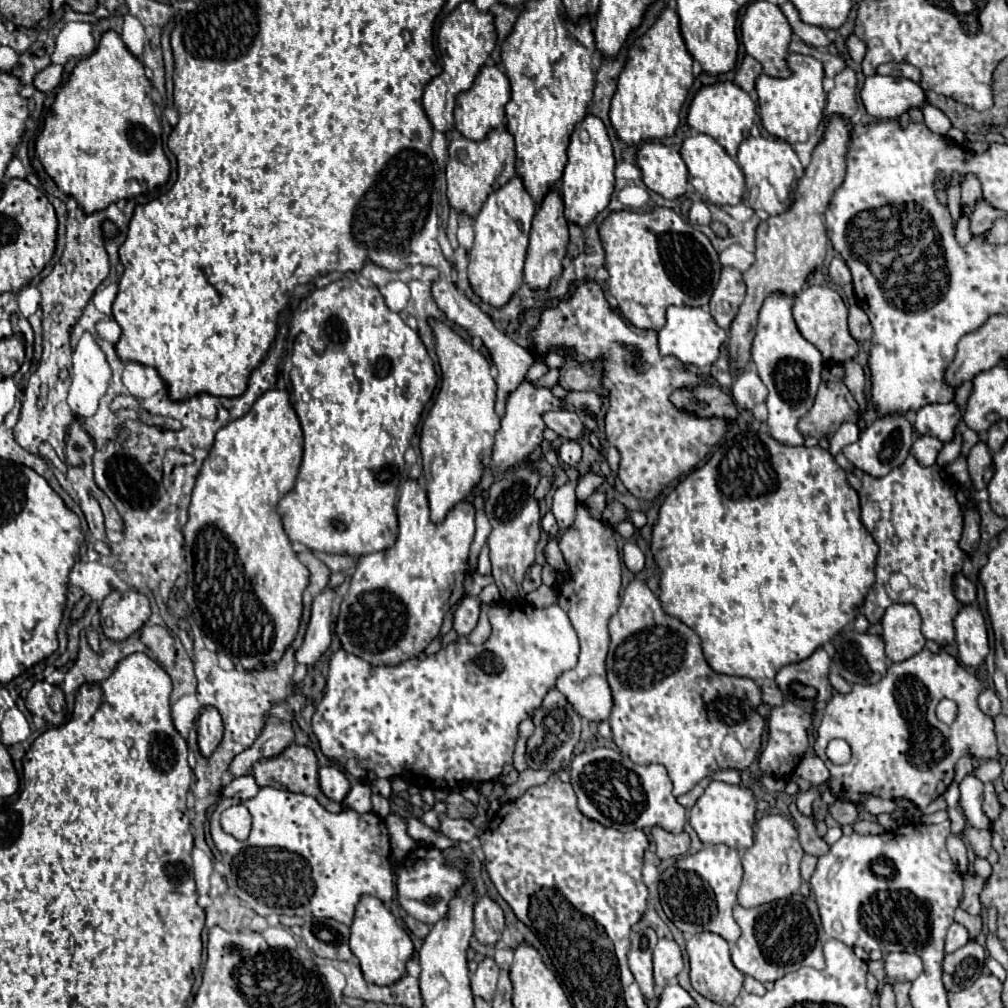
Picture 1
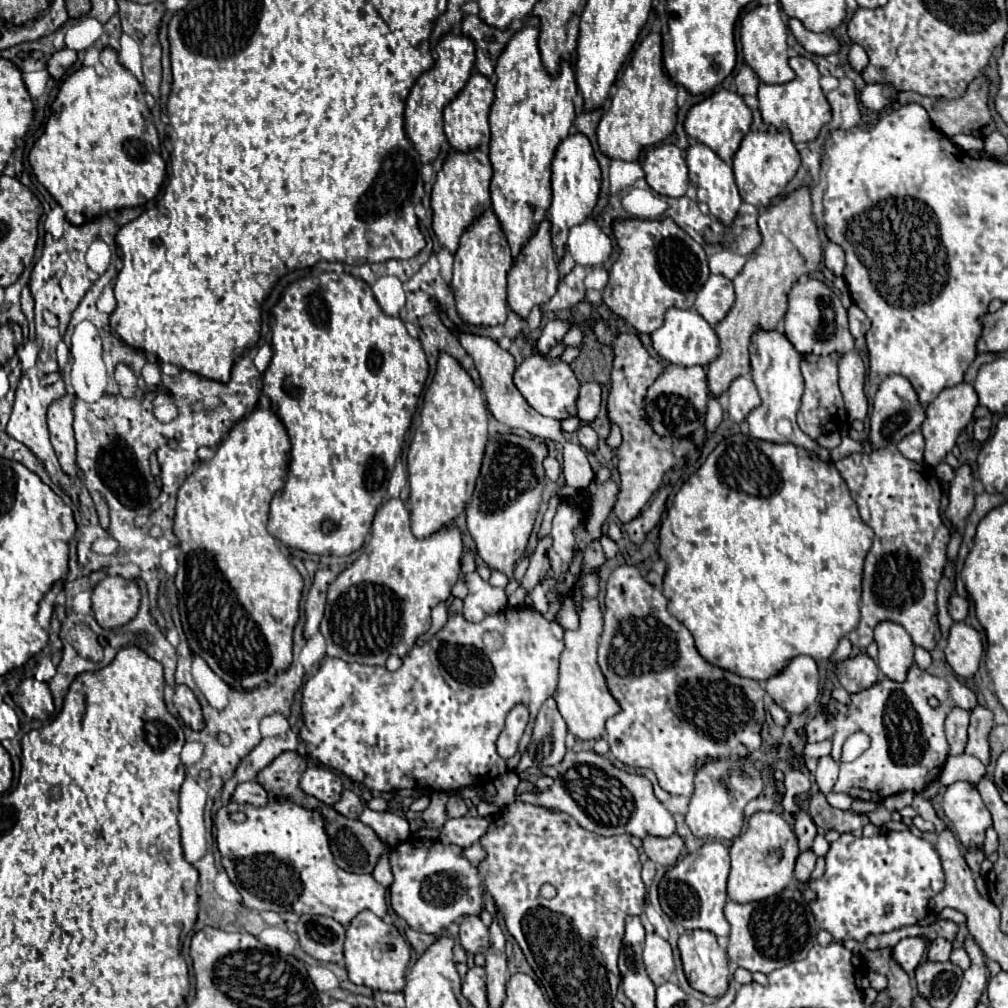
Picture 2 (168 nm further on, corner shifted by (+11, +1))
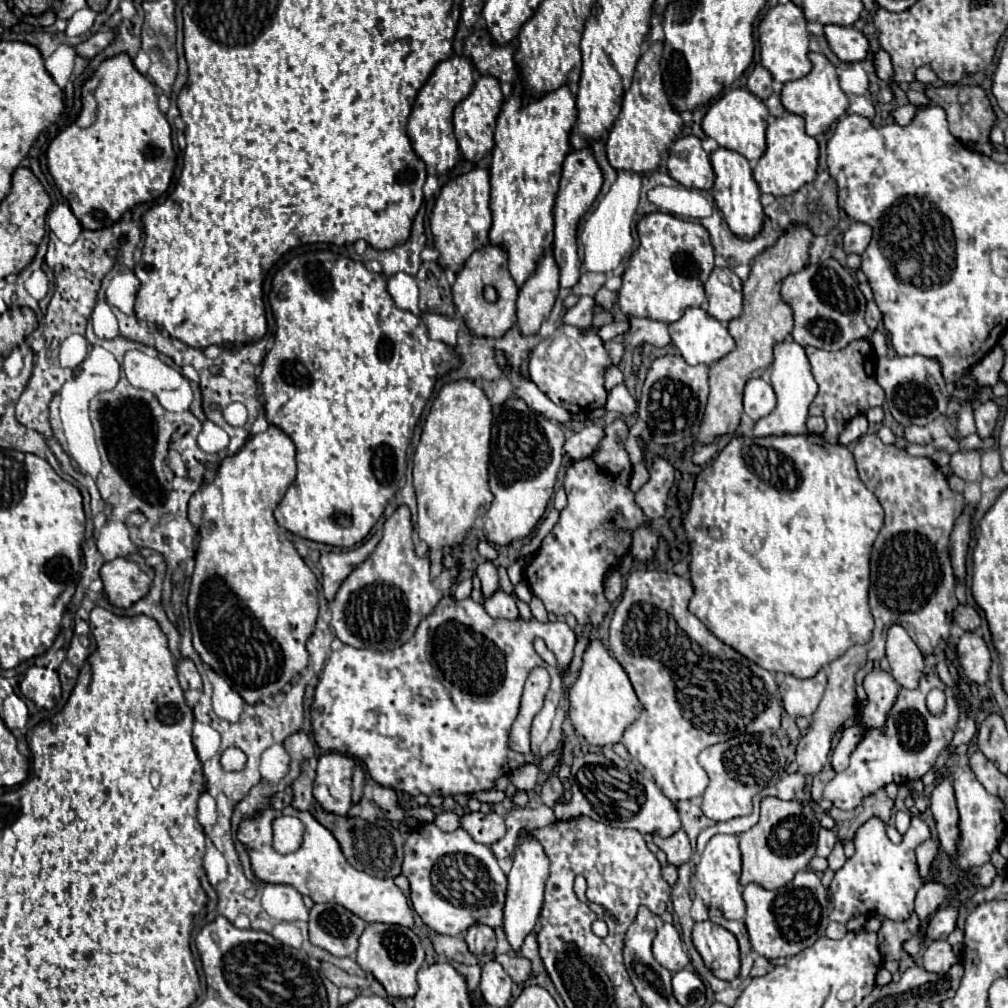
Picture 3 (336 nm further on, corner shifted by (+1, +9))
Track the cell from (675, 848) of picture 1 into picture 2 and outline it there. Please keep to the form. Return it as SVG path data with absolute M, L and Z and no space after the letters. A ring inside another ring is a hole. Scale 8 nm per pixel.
M672 834L668 838L658 838L658 836L646 836L644 838L644 852L646 856L662 866L674 864L684 848L684 842L678 834Z

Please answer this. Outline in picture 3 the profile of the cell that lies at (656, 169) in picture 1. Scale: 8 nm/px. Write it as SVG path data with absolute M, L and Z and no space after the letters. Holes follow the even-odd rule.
M696 136L676 140L668 152L668 174L686 188L710 190L714 186L714 170L710 154Z

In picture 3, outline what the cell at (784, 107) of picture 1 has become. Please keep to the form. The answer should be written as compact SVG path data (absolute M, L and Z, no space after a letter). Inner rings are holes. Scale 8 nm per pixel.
M810 52L810 60L814 64L810 74L806 74L800 80L784 84L782 104L788 112L798 114L806 120L806 134L818 136L818 134L824 134L832 126L832 122L836 122L846 112L848 98L838 84L838 74L836 74L836 68L832 66L832 62L824 54L816 54L816 52Z

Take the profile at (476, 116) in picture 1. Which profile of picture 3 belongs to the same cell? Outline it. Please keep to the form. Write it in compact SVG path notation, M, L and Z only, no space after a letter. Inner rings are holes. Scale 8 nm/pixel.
M480 76L470 96L454 108L456 140L462 150L462 156L468 162L480 162L494 148L494 128L496 128L496 118L502 110L502 104L504 104L504 96L500 92L500 82L494 76Z

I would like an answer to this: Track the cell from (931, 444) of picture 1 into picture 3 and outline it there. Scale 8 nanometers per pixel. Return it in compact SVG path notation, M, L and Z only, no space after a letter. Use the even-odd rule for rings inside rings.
M906 426L904 428L904 438L910 444L932 444L932 436L926 426Z

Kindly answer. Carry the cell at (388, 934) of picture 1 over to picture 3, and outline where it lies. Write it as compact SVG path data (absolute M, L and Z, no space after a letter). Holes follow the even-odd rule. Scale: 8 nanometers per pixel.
M368 924L364 934L360 936L356 962L364 972L372 972L372 976L384 986L388 996L406 1000L418 990L416 974L424 964L424 948L420 944L420 938L410 928L394 924Z

